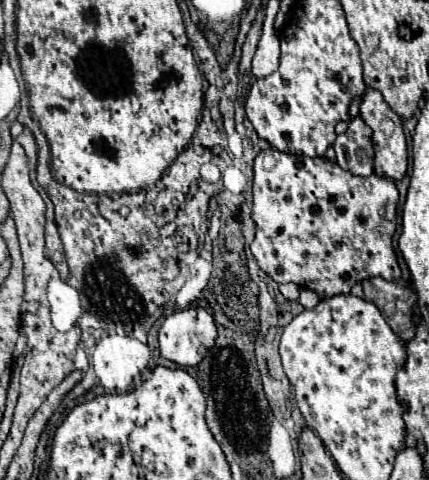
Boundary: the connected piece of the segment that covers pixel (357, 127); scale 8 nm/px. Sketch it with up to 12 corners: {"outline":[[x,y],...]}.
{"outline":[[352,118],[334,142],[336,164],[356,176],[374,172],[370,128]]}

